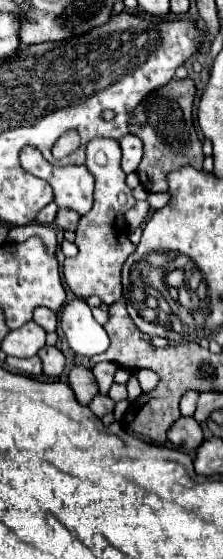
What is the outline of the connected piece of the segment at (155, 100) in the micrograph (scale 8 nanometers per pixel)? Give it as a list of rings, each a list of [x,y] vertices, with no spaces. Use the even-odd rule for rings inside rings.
[[[173,79],[165,87],[151,93],[139,109],[135,109],[131,119],[131,133],[143,141],[143,161],[137,167],[137,175],[141,185],[149,193],[167,191],[167,175],[175,169],[191,165],[201,169],[203,151],[201,141],[193,127],[193,99],[195,99],[195,83],[191,79]]]

